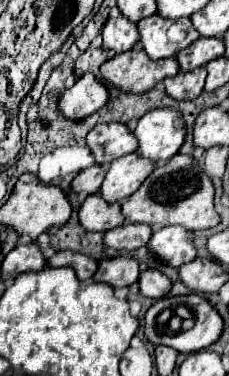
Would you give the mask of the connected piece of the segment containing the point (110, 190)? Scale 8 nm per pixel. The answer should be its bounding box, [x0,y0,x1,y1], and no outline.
[100,152,156,202]

